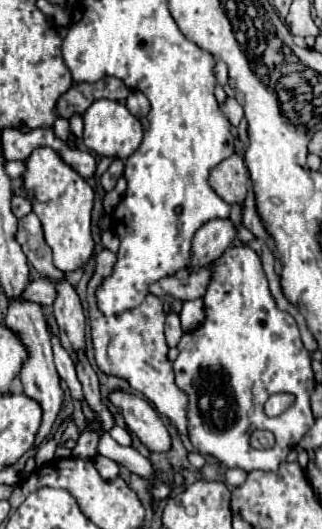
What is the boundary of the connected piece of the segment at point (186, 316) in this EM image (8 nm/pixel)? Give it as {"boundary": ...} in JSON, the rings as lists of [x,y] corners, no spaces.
{"boundary":[[[195,299],[195,301],[185,301],[183,303],[183,309],[179,313],[179,319],[181,319],[181,329],[185,333],[197,329],[201,325],[201,321],[205,319],[203,317],[203,301],[201,299]]]}

